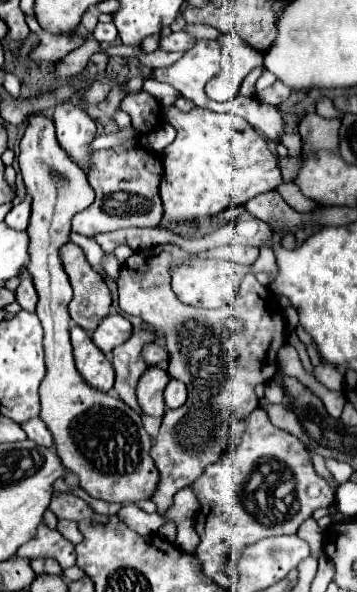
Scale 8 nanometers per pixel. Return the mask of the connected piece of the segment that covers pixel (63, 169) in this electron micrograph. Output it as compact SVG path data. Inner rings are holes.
M33 115L25 121L27 129L19 143L19 169L25 189L31 195L31 223L29 235L29 263L27 271L33 277L39 303L37 317L43 325L43 349L47 375L41 381L41 413L39 419L53 435L57 453L65 469L79 477L81 489L93 499L113 503L137 503L151 499L159 481L159 471L149 455L151 437L143 429L141 413L125 405L115 393L103 393L89 387L75 369L73 347L69 343L69 311L67 305L73 297L67 273L63 271L59 247L69 241L71 219L75 213L87 209L95 191L91 189L85 171L69 159L55 137L55 125L45 115ZM51 173L59 173L59 179Z

